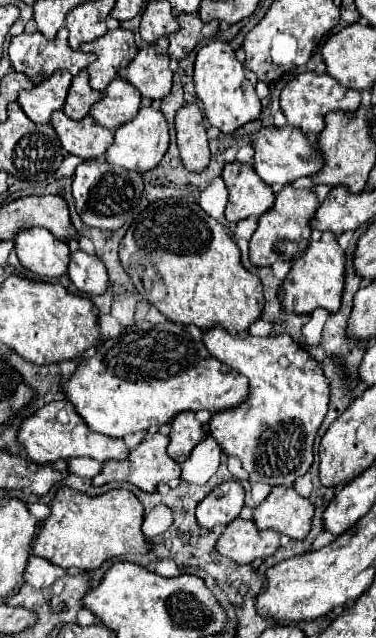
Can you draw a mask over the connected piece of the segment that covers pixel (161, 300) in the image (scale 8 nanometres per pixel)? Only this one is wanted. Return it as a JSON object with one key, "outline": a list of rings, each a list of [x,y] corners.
{"outline":[[[166,198],[166,200],[156,200],[156,202],[150,202],[146,206],[144,212],[140,212],[136,216],[136,220],[130,224],[126,236],[122,238],[122,244],[120,244],[120,262],[126,270],[126,274],[130,276],[136,292],[148,300],[152,306],[156,306],[168,320],[172,322],[178,322],[178,324],[196,324],[198,328],[206,330],[206,328],[212,328],[212,326],[224,326],[228,332],[244,332],[248,330],[248,326],[260,318],[260,312],[264,308],[264,296],[262,296],[262,284],[256,276],[252,276],[242,264],[240,264],[240,248],[236,246],[236,242],[226,234],[226,228],[216,222],[212,216],[208,216],[196,202],[192,200],[186,200],[186,198]]]}

